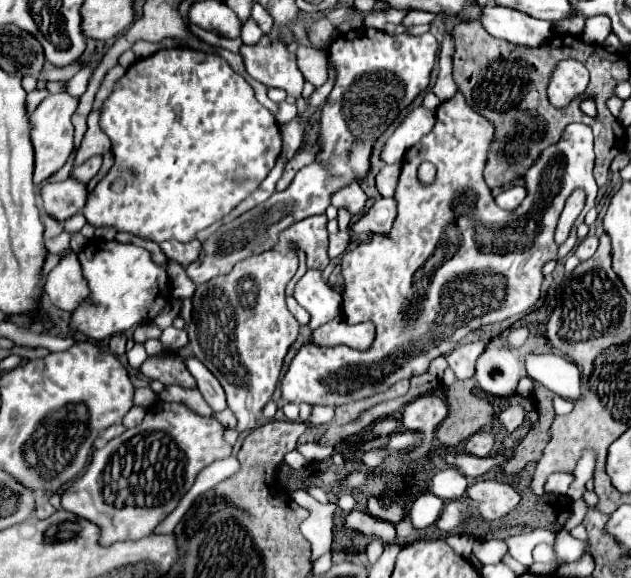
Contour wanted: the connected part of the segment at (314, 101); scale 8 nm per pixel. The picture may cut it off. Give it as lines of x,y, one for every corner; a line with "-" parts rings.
329,63
329,79
327,79
327,83
323,83
323,85
311,95
311,105
313,105
313,107
319,107
319,105
329,97
331,89
333,89
333,85
335,85
335,79
337,79
335,67

